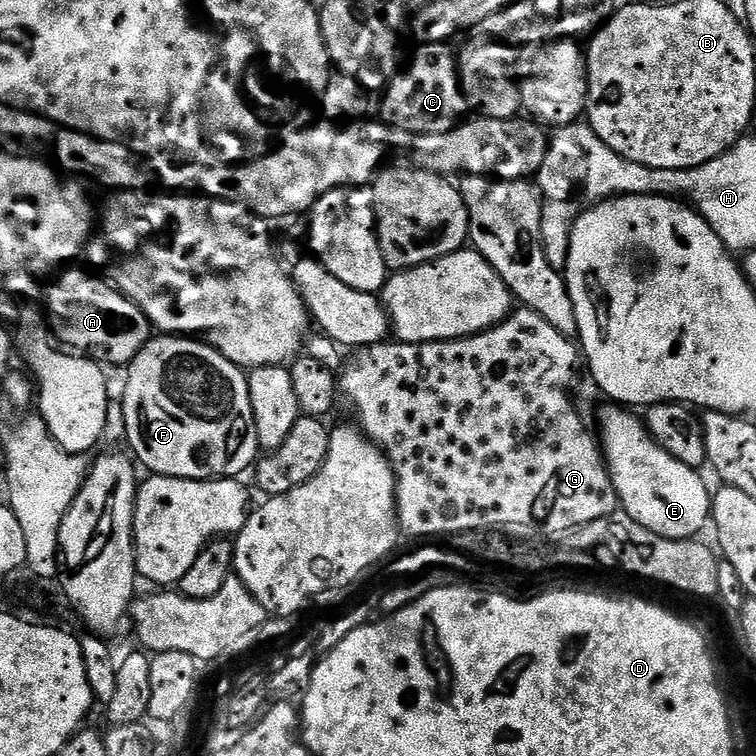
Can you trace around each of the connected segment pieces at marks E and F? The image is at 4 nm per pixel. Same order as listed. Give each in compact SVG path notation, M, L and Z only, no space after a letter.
M608 406L608 408L599 413L598 416L598 440L602 445L602 455L605 464L608 465L608 472L612 475L612 485L616 491L616 499L619 507L627 512L634 522L646 526L654 534L662 538L671 540L690 540L699 537L700 531L704 527L709 527L712 514L713 493L708 492L704 485L704 480L700 477L701 473L695 468L686 466L678 462L666 450L662 450L659 444L652 439L648 432L648 425L643 419L631 416L631 411L625 410L620 406Z
M160 334L157 337L157 340L156 337L149 339L146 347L126 368L128 381L124 384L122 403L124 436L132 447L131 455L141 465L144 463L149 473L157 476L173 476L183 480L243 477L243 472L257 463L262 452L245 369L199 339L185 338L179 334Z

